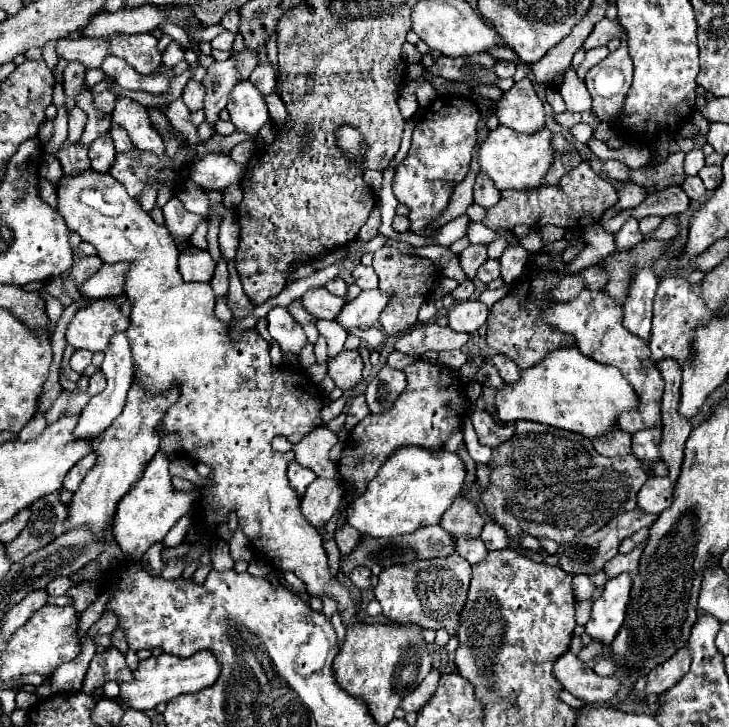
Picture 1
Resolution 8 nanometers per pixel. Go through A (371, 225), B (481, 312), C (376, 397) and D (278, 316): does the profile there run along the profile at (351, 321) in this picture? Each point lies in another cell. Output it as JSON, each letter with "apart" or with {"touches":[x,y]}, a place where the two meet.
{"A":"apart","B":"apart","C":"apart","D":"apart"}

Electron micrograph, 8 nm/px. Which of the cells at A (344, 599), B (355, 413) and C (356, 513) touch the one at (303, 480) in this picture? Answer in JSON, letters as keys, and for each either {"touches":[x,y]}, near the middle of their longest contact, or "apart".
{"A":{"touches":[288,480]},"B":"apart","C":"apart"}

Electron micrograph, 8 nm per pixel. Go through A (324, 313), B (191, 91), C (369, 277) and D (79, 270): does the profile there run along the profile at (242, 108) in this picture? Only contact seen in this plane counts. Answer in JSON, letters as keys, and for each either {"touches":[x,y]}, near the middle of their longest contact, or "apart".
{"A":"apart","B":"apart","C":"apart","D":"apart"}

